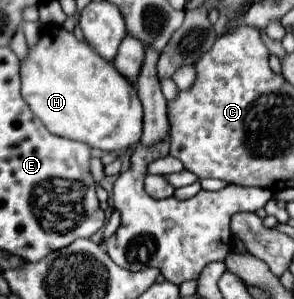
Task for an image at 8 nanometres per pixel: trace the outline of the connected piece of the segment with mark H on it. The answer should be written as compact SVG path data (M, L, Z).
M48 29L20 65L22 97L54 135L88 143L100 151L128 151L140 143L142 105L138 91L112 63L66 29Z

